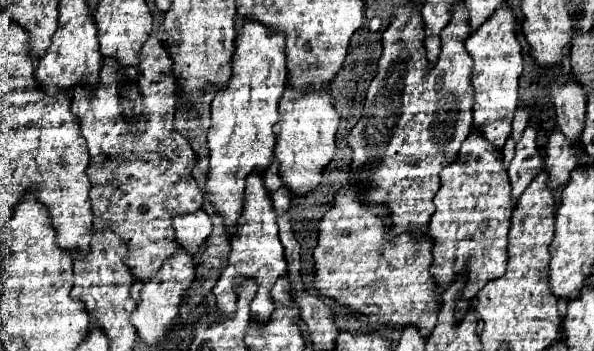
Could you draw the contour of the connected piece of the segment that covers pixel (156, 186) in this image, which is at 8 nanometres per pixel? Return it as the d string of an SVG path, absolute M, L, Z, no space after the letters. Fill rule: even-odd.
M156 37L144 43L140 53L140 65L120 67L112 59L102 61L100 85L94 89L76 87L72 89L72 113L80 123L80 133L86 137L86 147L90 153L88 179L92 183L90 203L94 213L94 229L112 229L128 245L128 269L134 281L150 281L152 273L174 253L178 253L176 231L172 229L172 217L176 213L194 213L202 209L204 193L192 179L192 167L196 155L186 139L178 135L172 127L176 113L176 81L170 73L172 61Z

